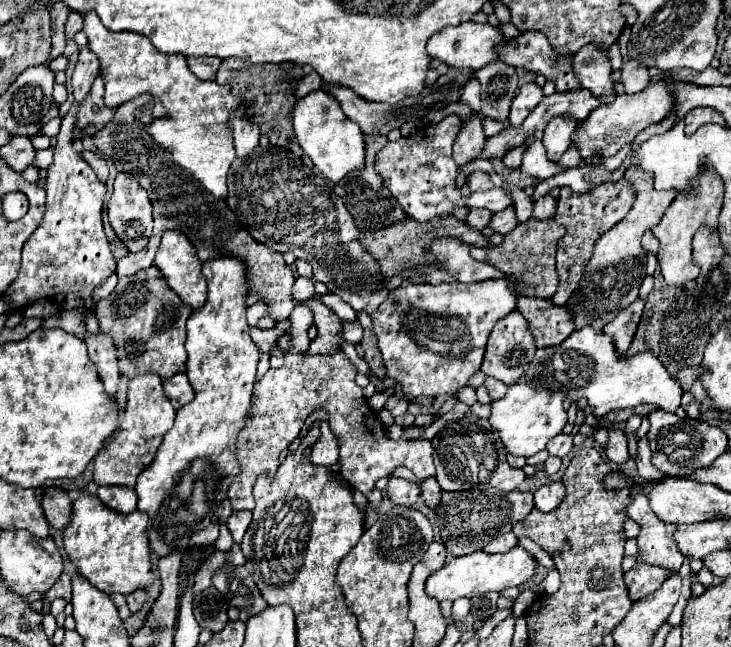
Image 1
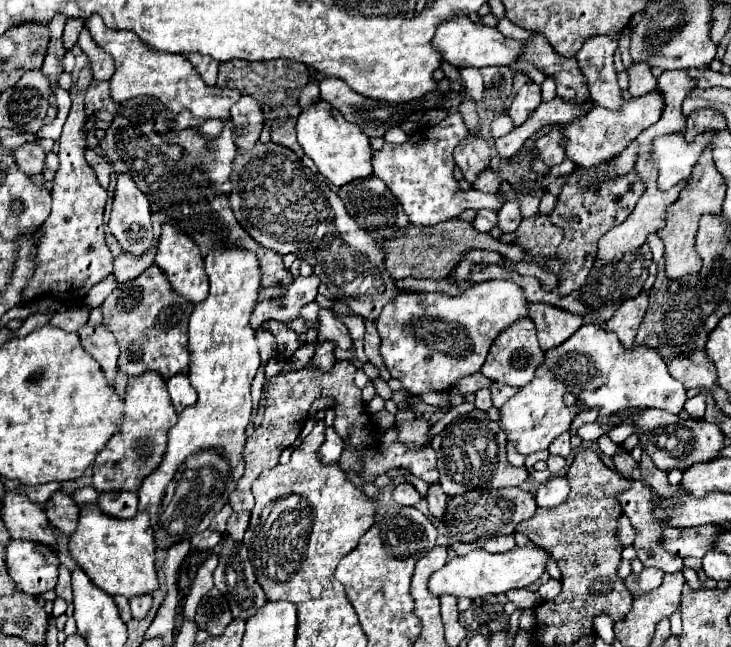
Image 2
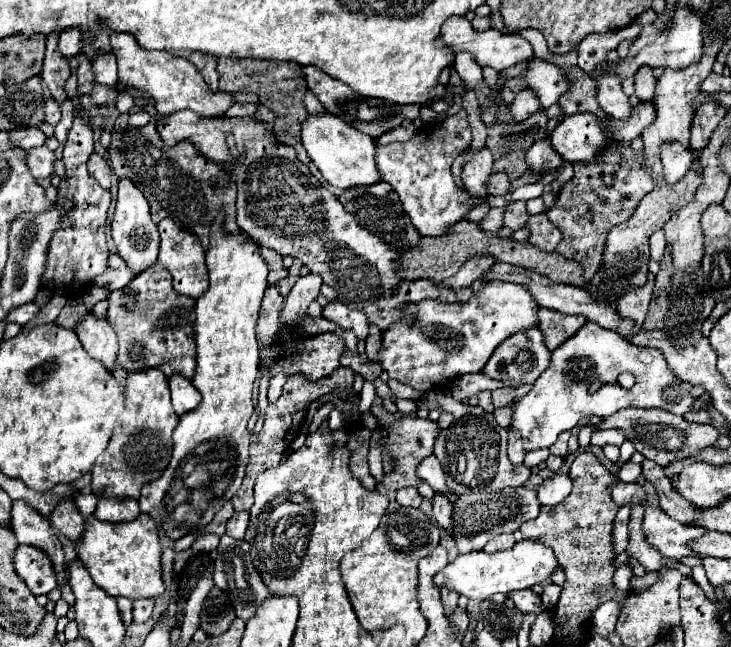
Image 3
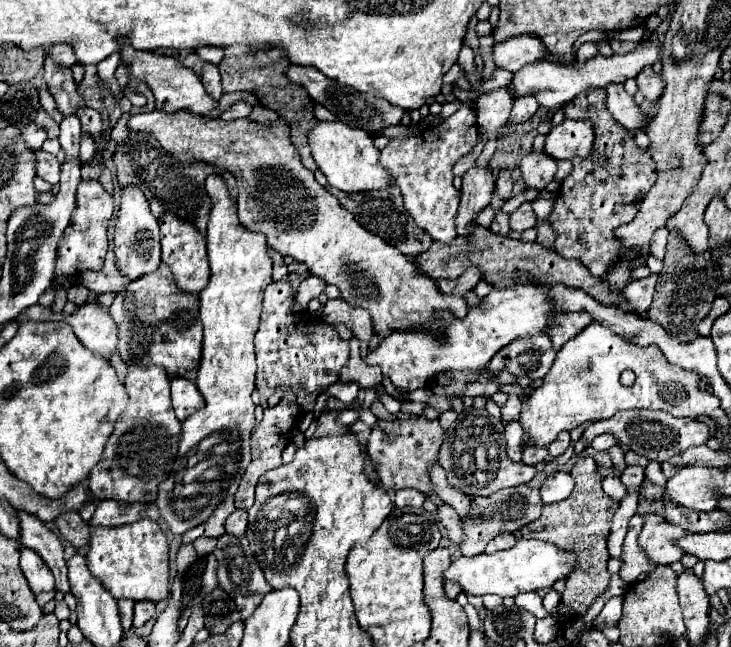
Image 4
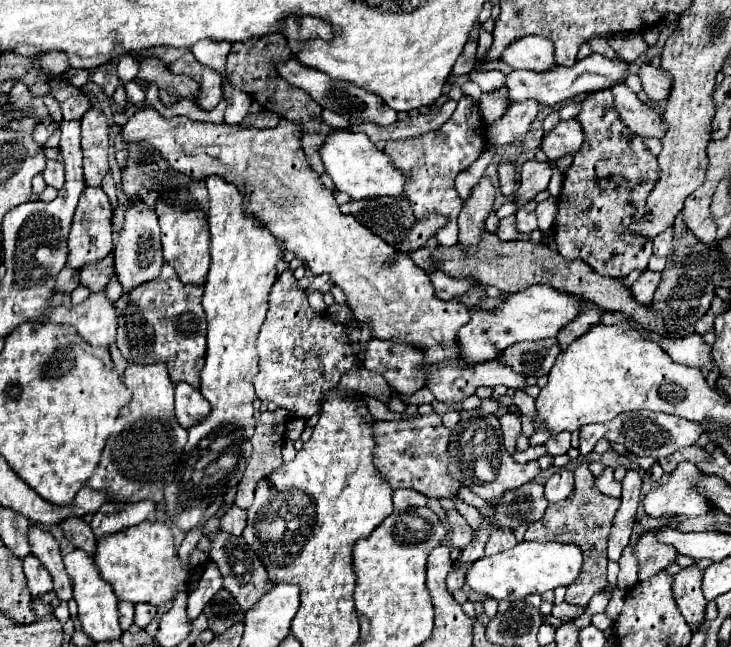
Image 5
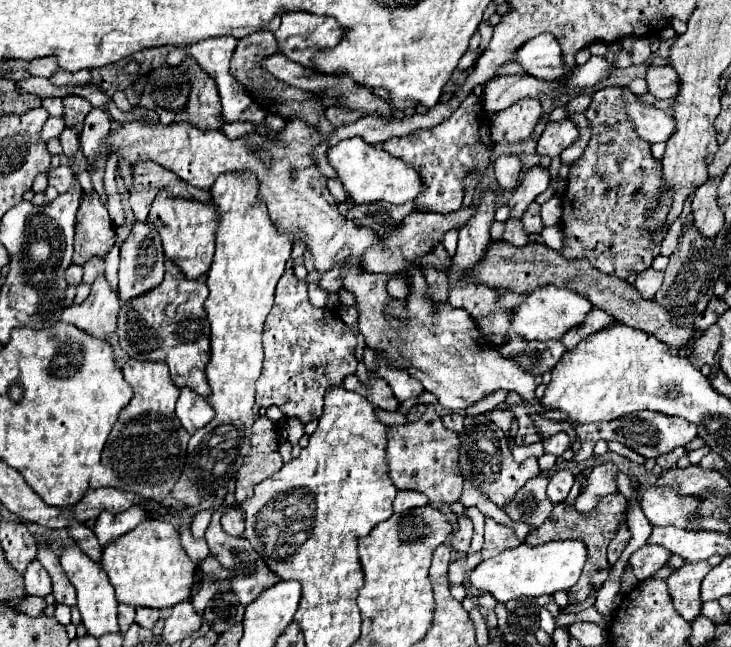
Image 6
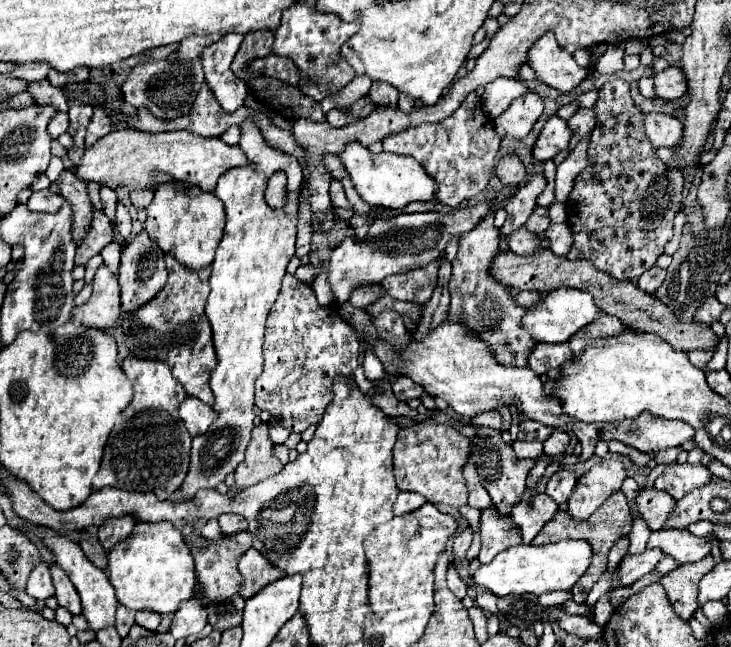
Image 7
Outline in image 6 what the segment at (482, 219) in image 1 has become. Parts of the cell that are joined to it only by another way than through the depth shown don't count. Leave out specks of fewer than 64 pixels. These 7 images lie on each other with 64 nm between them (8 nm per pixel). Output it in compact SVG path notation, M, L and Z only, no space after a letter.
M506 220L506 230L504 230L504 242L508 242L508 244L512 244L512 246L516 246L516 248L520 248L520 246L526 246L526 244L530 244L530 240L528 240L528 234L524 232L524 228L522 228L522 224L520 222L516 222L516 220Z

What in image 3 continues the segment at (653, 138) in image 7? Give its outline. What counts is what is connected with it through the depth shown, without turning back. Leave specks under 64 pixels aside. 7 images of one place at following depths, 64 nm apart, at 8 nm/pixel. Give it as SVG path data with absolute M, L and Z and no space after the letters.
M612 72L602 74L602 78L598 80L598 100L608 116L612 116L616 120L630 118L630 112L632 112L630 98L622 92L620 80L616 80L616 76L612 76Z

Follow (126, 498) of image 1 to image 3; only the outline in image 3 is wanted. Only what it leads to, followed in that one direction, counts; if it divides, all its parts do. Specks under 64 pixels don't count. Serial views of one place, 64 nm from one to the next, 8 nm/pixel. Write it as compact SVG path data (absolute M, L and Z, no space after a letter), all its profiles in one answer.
M104 498L98 500L94 518L102 522L130 522L140 516L140 508L136 500L116 500L116 498Z

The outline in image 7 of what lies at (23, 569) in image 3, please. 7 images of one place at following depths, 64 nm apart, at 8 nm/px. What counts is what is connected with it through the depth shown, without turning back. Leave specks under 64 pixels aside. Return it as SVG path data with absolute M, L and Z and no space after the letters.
M40 562L34 570L32 576L28 578L28 590L30 596L34 596L36 600L48 600L54 596L54 584L52 584L52 576L50 576L50 568Z

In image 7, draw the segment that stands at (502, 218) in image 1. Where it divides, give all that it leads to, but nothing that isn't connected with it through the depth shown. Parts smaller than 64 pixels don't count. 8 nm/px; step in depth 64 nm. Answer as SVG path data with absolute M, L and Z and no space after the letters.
M536 206L536 210L534 210L534 214L530 216L530 220L528 220L526 228L528 228L530 232L534 232L534 234L544 234L548 226L550 226L548 210L546 210L546 208L542 208L542 206Z

